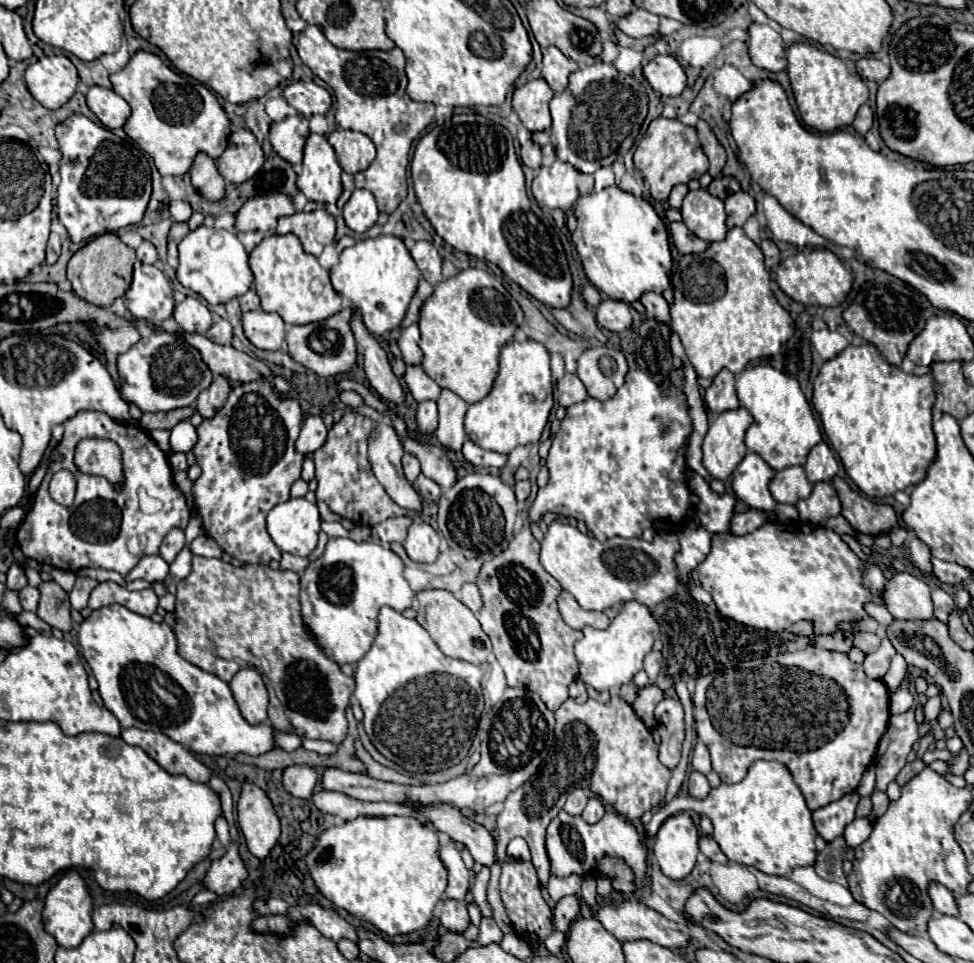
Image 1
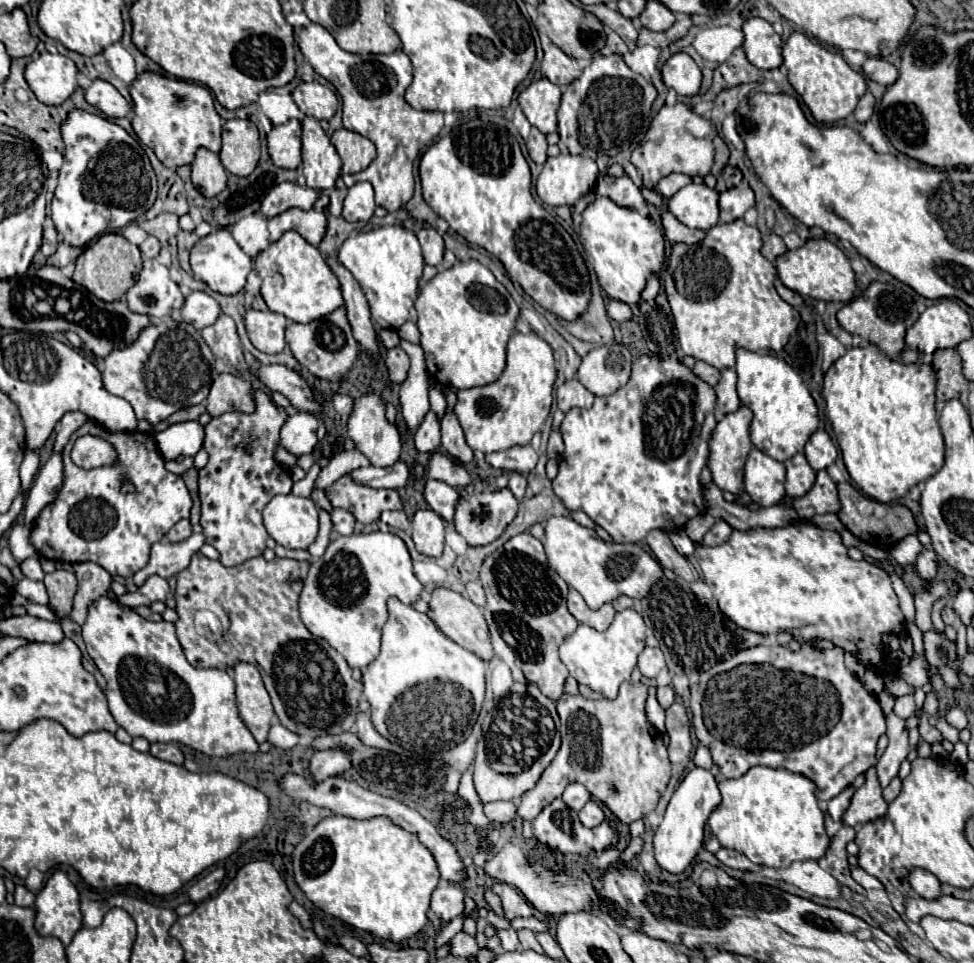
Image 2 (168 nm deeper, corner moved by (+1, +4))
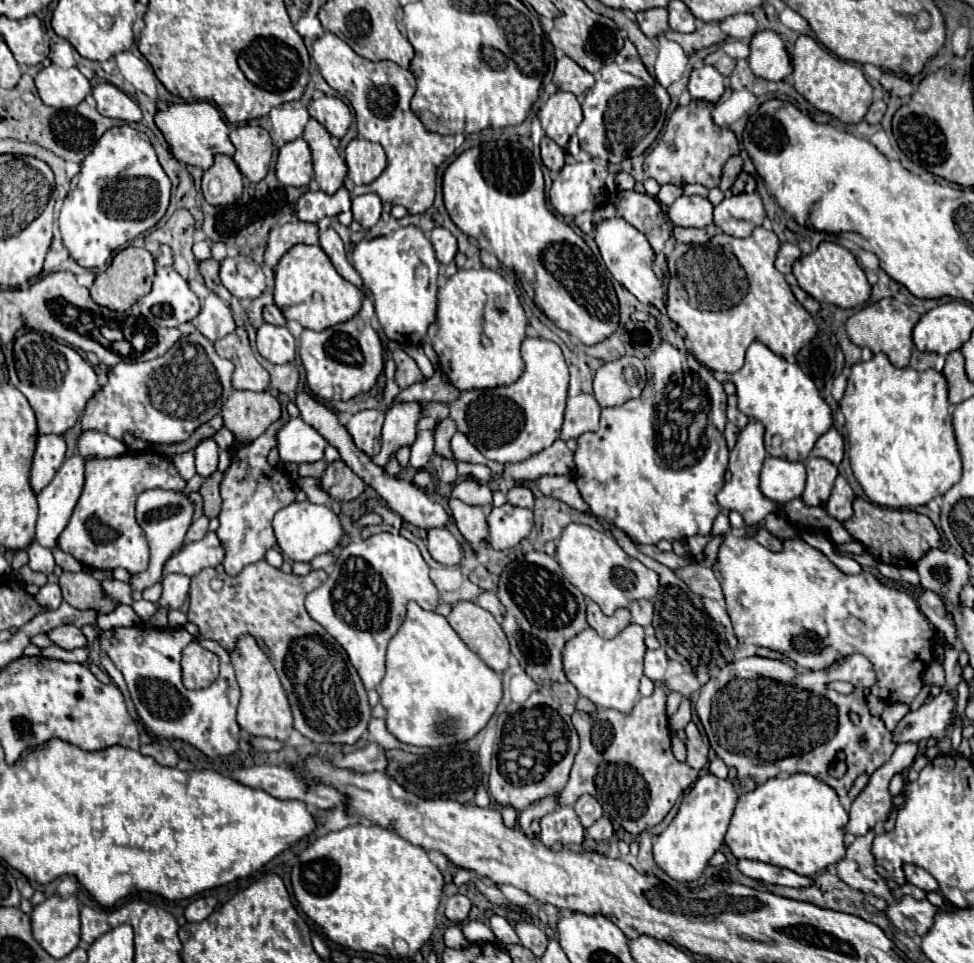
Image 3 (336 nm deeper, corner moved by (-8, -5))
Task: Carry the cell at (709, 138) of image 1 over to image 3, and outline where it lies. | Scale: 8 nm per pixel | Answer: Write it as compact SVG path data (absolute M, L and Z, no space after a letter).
M738 155L730 157L724 165L724 171L722 171L722 183L720 183L720 189L722 191L728 191L734 183L734 179L738 177L738 173L742 171L742 159Z

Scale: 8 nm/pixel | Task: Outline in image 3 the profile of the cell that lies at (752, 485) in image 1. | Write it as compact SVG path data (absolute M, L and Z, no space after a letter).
M766 457L760 473L760 491L778 505L786 505L804 491L806 471L802 463L792 463L778 457Z

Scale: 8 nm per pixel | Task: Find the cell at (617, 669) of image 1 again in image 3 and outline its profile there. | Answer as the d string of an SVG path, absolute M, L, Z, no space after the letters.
M630 623L614 639L602 639L594 629L586 629L570 639L562 653L562 663L568 681L598 707L630 713L638 699L638 685L644 669L644 629Z

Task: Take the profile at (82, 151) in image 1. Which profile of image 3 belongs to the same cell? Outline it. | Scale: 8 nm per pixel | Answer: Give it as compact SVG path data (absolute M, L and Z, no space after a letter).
M128 125L112 127L84 157L80 173L70 183L58 215L64 247L82 267L104 271L118 247L142 235L164 217L168 201L170 179L160 167L150 141Z

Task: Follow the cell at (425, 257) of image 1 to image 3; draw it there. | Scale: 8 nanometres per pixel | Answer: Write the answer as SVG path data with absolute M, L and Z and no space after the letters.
M438 227L432 231L432 245L434 245L434 251L436 251L436 257L442 265L448 265L454 261L454 255L456 255L456 239L454 235L444 229L444 227Z

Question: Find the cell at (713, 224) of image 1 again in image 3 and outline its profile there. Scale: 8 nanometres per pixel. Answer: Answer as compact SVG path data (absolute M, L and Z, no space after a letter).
M682 195L680 199L676 199L670 207L668 207L668 215L670 221L678 227L706 227L712 225L712 211L714 205L700 195Z

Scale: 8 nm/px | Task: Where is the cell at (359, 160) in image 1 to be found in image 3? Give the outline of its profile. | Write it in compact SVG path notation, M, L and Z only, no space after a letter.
M352 139L344 153L346 153L348 177L356 185L372 183L386 167L384 149L378 143L366 139Z

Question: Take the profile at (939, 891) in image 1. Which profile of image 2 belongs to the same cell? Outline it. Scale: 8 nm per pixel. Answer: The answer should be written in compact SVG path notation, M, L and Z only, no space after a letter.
M913 868L913 870L909 872L909 876L907 876L907 882L909 882L909 886L911 886L919 896L925 896L925 898L929 898L929 900L941 896L941 888L939 888L941 884L939 884L939 880L937 880L931 872L927 872L927 870L923 870L923 868Z

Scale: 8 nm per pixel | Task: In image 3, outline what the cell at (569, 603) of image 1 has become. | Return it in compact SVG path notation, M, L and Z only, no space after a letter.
M586 599L586 605L588 605L588 609L586 609L588 625L590 625L602 639L612 639L612 637L616 637L616 635L632 621L628 609L618 609L612 617L606 617L594 601Z

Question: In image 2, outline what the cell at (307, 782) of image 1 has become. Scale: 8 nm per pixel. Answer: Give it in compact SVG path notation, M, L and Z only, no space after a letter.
M333 748L333 750L317 750L311 758L311 776L317 776L317 780L325 780L329 776L337 776L351 770L351 758L345 750Z

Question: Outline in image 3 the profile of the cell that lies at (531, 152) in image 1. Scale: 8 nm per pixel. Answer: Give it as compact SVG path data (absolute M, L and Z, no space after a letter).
M542 137L540 149L542 149L542 161L544 161L544 165L550 171L558 173L564 167L564 149L558 147L550 137Z

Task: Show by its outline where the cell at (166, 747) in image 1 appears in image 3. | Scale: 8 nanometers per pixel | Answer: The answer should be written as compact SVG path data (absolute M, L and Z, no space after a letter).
M168 743L141 744L139 751L144 755L154 757L164 767L176 767L178 765L178 753Z

